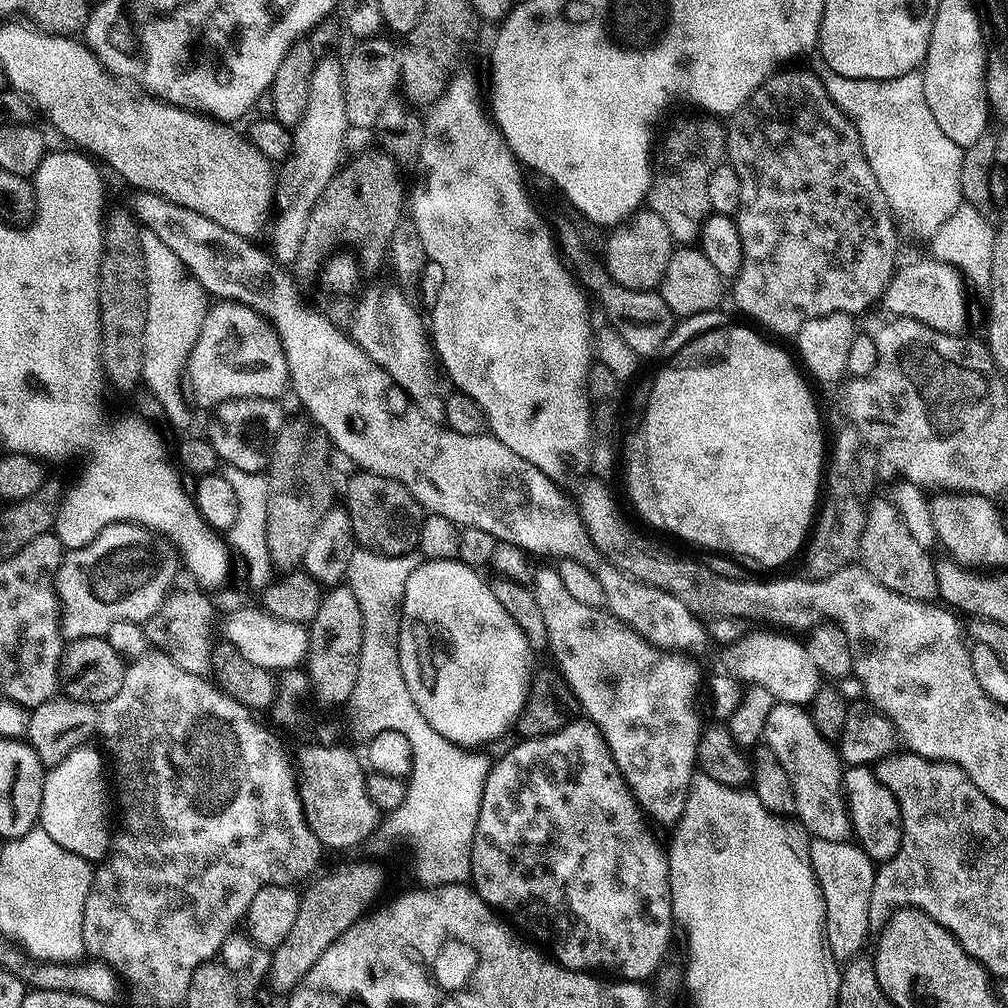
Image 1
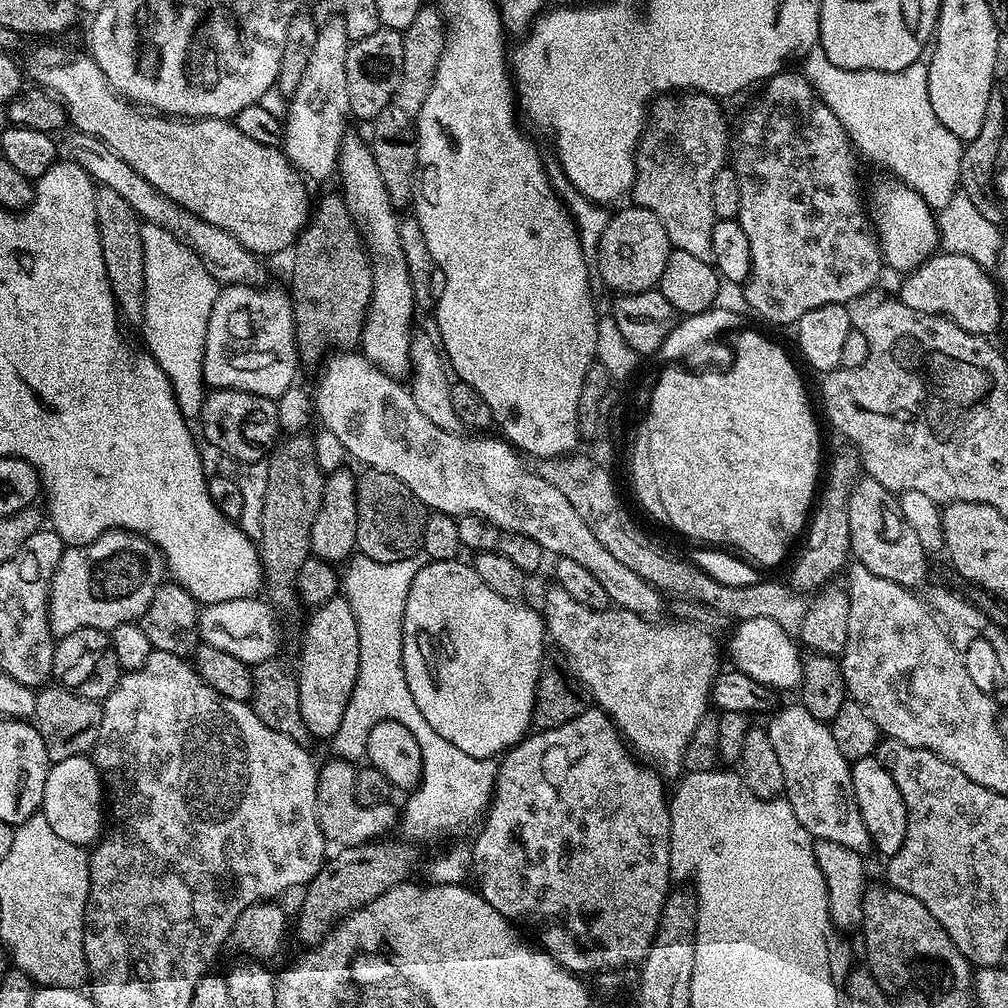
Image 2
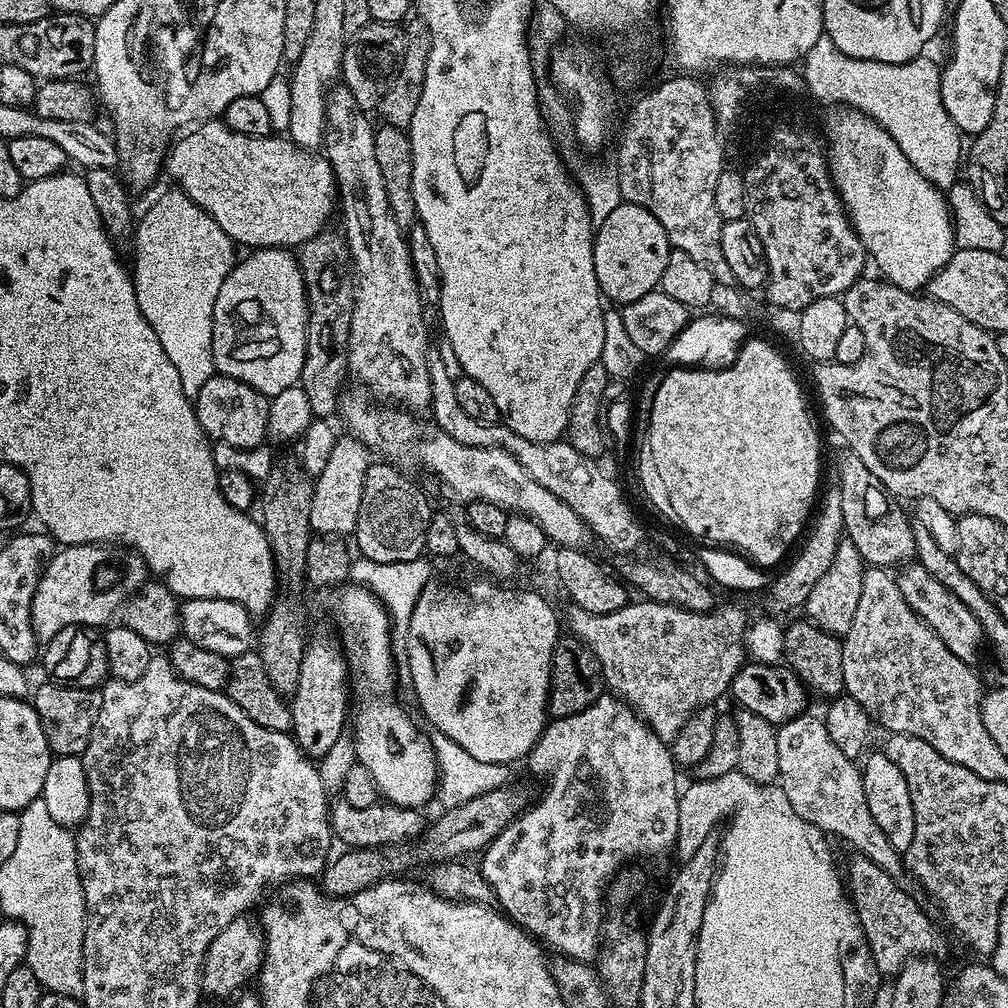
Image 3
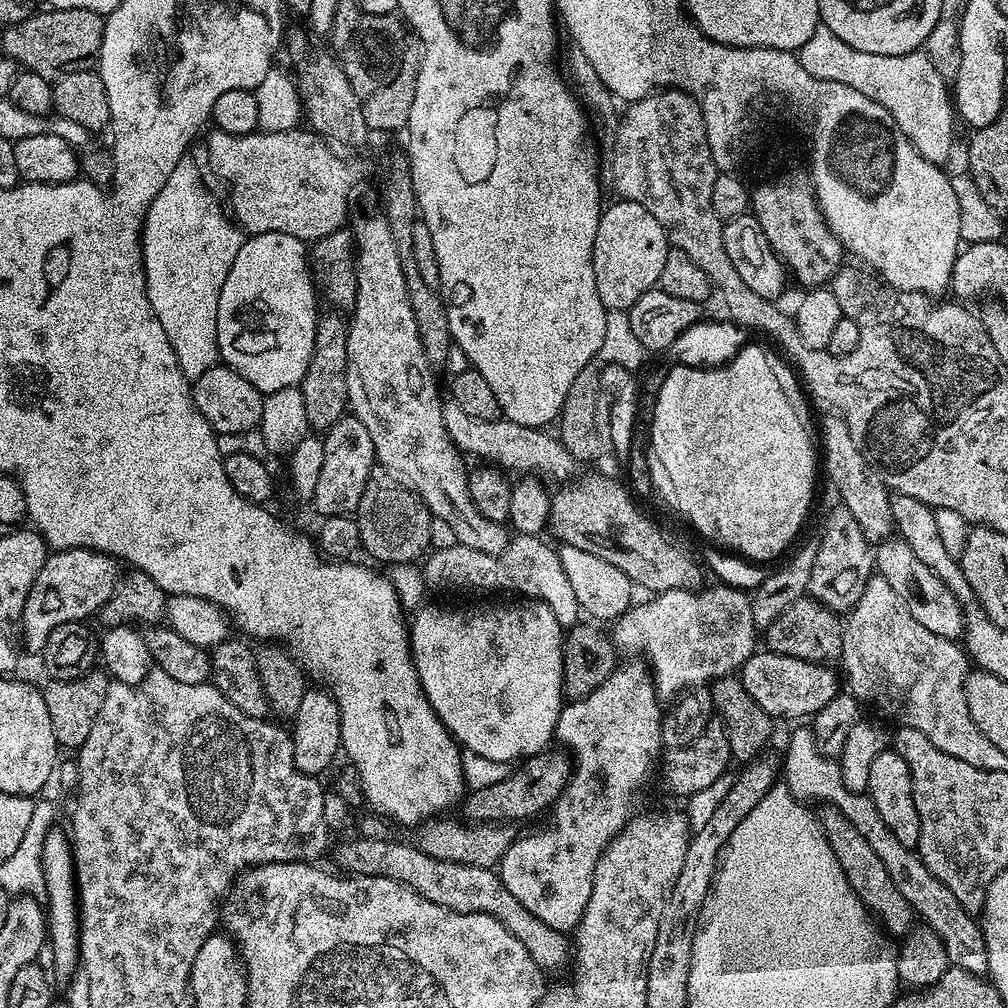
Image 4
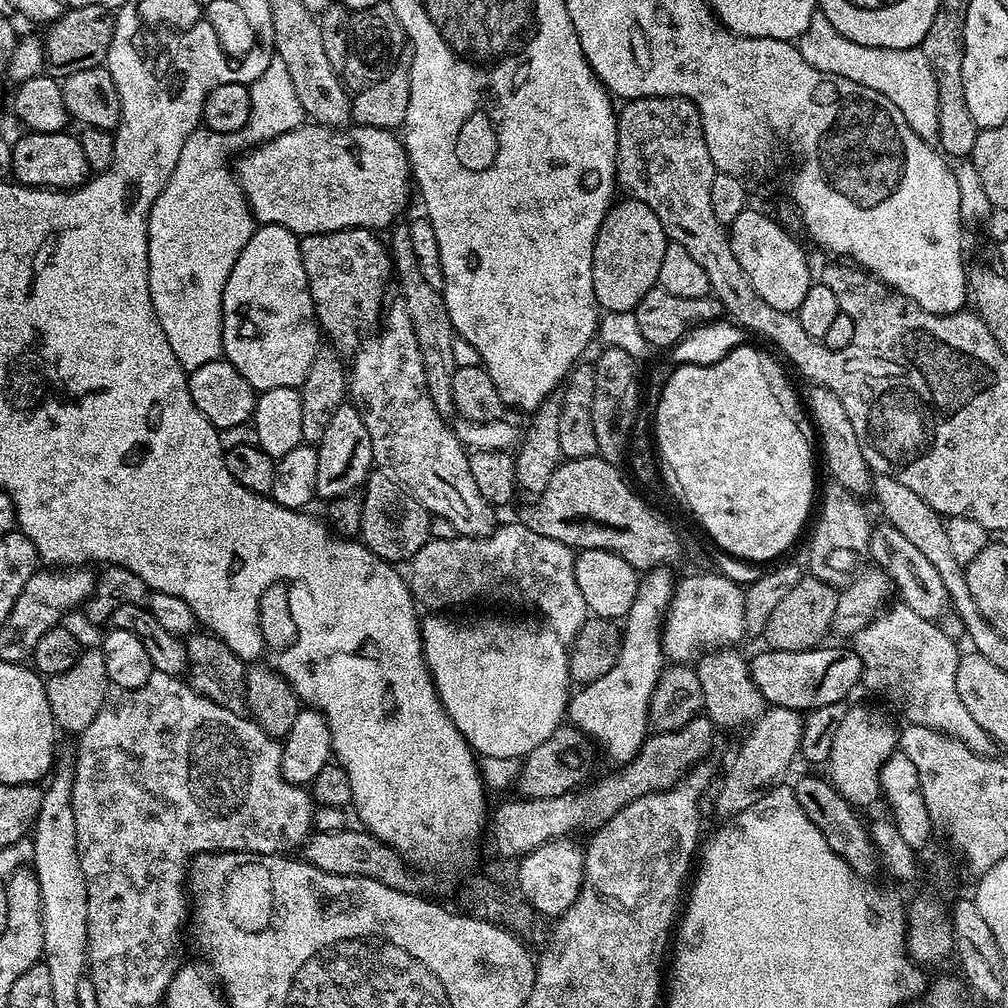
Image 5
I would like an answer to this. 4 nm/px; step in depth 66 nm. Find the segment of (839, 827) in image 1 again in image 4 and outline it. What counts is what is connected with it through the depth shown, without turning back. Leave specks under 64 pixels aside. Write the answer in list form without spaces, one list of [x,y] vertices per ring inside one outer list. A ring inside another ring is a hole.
[[[811,727],[796,728],[792,732],[792,737],[788,740],[788,749],[782,756],[782,780],[792,791],[792,797],[801,802],[813,802],[812,800],[821,800],[821,805],[837,808],[839,812],[870,842],[870,850],[882,858],[882,866],[886,866],[886,874],[890,874],[890,882],[898,886],[898,894],[906,898],[906,902],[912,907],[913,913],[920,916],[925,925],[934,930],[946,946],[948,963],[953,968],[970,970],[977,974],[984,974],[988,971],[987,964],[987,946],[984,945],[984,936],[981,925],[973,913],[968,912],[926,870],[926,866],[920,861],[919,855],[913,849],[902,846],[894,834],[890,834],[890,826],[882,822],[882,814],[878,814],[878,806],[874,806],[871,796],[864,792],[850,792],[843,781],[840,773],[840,765],[831,756],[823,756],[818,750],[818,746],[812,737]]]

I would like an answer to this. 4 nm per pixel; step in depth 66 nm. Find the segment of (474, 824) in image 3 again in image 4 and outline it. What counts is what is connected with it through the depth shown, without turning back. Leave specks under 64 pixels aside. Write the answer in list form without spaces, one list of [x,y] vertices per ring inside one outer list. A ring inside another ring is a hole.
[[[552,751],[539,752],[537,756],[529,756],[523,762],[517,763],[508,776],[502,778],[502,782],[494,782],[494,786],[471,789],[462,800],[465,816],[463,819],[472,824],[503,824],[524,820],[538,815],[539,812],[547,813],[556,803],[556,799],[564,793],[572,776],[573,766],[567,751]]]

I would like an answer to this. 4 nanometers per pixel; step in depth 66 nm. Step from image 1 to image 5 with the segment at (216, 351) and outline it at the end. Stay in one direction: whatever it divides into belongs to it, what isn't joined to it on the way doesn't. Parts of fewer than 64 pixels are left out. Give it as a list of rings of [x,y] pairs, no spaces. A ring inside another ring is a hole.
[[[260,224],[242,254],[238,254],[238,262],[234,262],[230,278],[226,278],[226,290],[222,290],[223,359],[231,362],[257,393],[274,387],[299,389],[314,354],[322,346],[322,329],[316,322],[316,304],[308,289],[306,266],[302,266],[300,242],[301,237],[286,230],[286,226]]]

